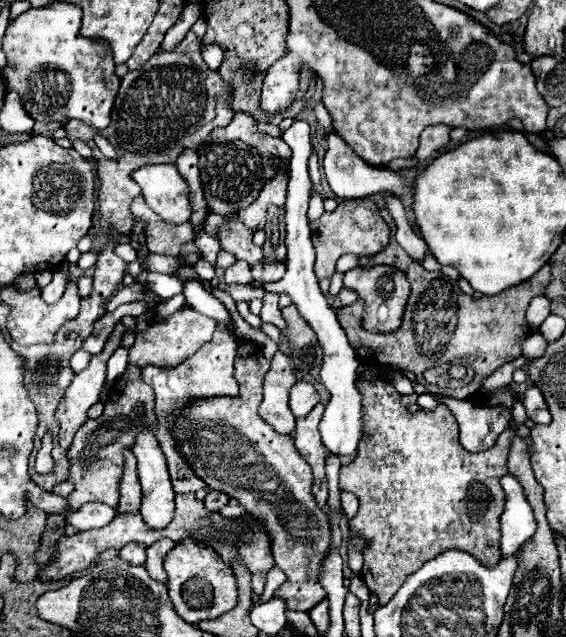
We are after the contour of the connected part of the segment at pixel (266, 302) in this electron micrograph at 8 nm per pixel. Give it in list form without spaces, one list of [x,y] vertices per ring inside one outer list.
[[[268,294],[268,297],[263,297],[263,306],[260,314],[262,322],[274,324],[278,330],[284,332],[284,316],[278,308],[278,296],[276,294]]]

